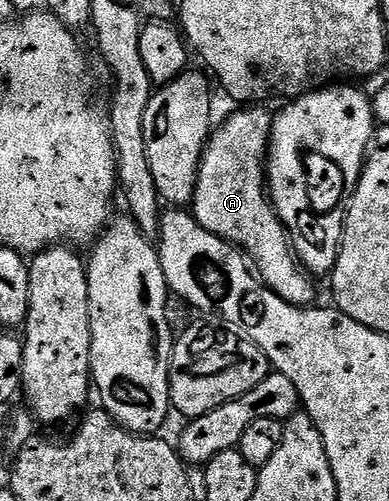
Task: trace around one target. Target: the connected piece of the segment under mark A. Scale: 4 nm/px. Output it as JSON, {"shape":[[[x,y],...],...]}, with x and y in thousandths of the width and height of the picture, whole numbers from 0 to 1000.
{"shape":[[[632,212],[620,220],[622,224],[602,224],[571,250],[548,257],[545,269],[530,281],[530,299],[519,305],[519,327],[509,335],[509,369],[499,381],[499,403],[494,409],[494,429],[499,437],[514,443],[514,451],[524,451],[524,459],[535,459],[545,467],[555,467],[571,479],[581,479],[596,489],[609,491],[640,517],[648,521],[650,533],[658,537],[661,549],[668,553],[676,567],[686,575],[699,577],[712,591],[730,595],[746,607],[774,607],[779,611],[797,611],[810,605],[807,599],[817,591],[817,575],[805,567],[799,545],[789,543],[766,523],[766,513],[756,507],[756,489],[746,479],[730,479],[730,467],[738,463],[735,453],[725,449],[725,437],[704,429],[704,409],[694,403],[689,389],[689,369],[684,363],[684,321],[689,317],[689,297],[694,291],[694,250],[699,246],[697,226],[684,226],[674,212]]]}

